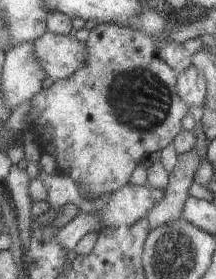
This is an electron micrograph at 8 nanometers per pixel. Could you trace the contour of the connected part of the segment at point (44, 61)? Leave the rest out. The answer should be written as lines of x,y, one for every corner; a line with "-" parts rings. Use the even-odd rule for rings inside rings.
46,31
33,40
34,55
47,77
54,81
70,77
85,64
88,57
86,44
76,40
73,35
73,32
60,35

